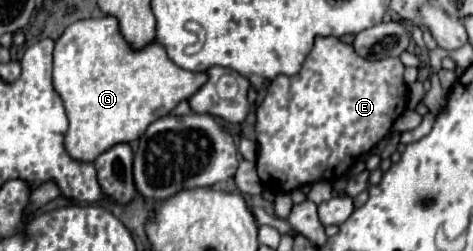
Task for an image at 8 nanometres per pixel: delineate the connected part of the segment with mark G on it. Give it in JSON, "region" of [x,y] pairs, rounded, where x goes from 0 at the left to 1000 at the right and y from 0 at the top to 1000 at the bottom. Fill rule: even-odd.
{"region":[[[241,64],[156,88],[135,120],[114,183],[110,343],[135,406],[135,438],[148,486],[135,542],[135,590],[148,629],[165,645],[199,645],[220,598],[233,598],[241,574],[292,558],[326,478],[359,454],[376,406],[397,398],[431,327],[431,287],[402,287],[372,263],[351,223],[347,183],[338,183],[334,167],[283,207],[249,127],[249,80]]]}

